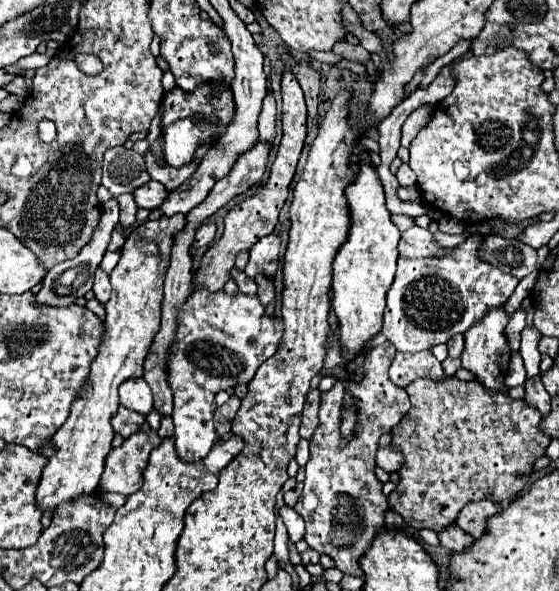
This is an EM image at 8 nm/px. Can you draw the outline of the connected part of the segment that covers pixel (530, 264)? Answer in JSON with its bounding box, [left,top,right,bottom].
[481,235,537,279]

